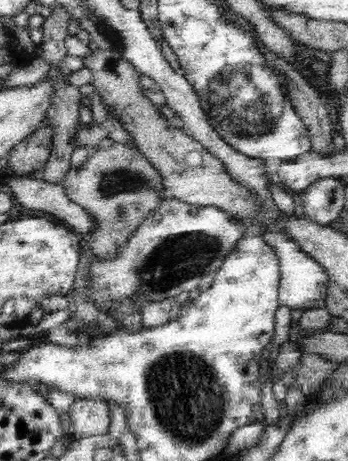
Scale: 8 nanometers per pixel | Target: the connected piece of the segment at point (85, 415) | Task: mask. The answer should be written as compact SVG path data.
M76 397L70 406L69 418L75 435L105 436L110 428L110 407L107 401Z

